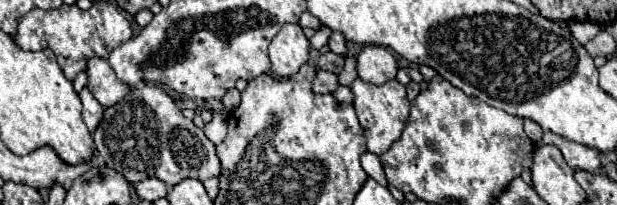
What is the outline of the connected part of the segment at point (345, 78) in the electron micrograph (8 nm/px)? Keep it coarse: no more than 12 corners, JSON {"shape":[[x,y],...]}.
{"shape":[[345,58],[345,68],[337,78],[349,86],[357,78],[355,58]]}

